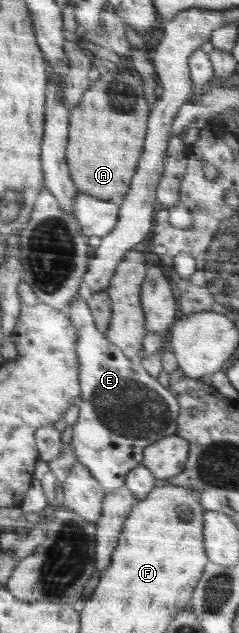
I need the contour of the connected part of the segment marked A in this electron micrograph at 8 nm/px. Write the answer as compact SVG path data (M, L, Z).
M122 65L103 74L86 92L82 103L72 110L68 150L72 175L80 187L80 192L104 200L112 200L116 196L126 197L129 194L137 175L138 165L141 165L140 159L144 155L152 110L152 105L146 99L144 81Z

